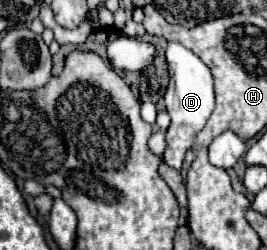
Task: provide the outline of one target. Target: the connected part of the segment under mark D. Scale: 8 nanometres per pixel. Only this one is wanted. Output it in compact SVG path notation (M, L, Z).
M169 41L167 49L165 49L165 61L167 61L167 71L169 71L169 85L165 91L165 109L171 117L171 125L165 131L165 153L163 153L163 161L173 167L173 169L181 169L185 151L191 149L195 135L205 127L209 115L213 113L215 107L215 97L213 97L213 77L209 67L187 47L183 47L181 43Z

